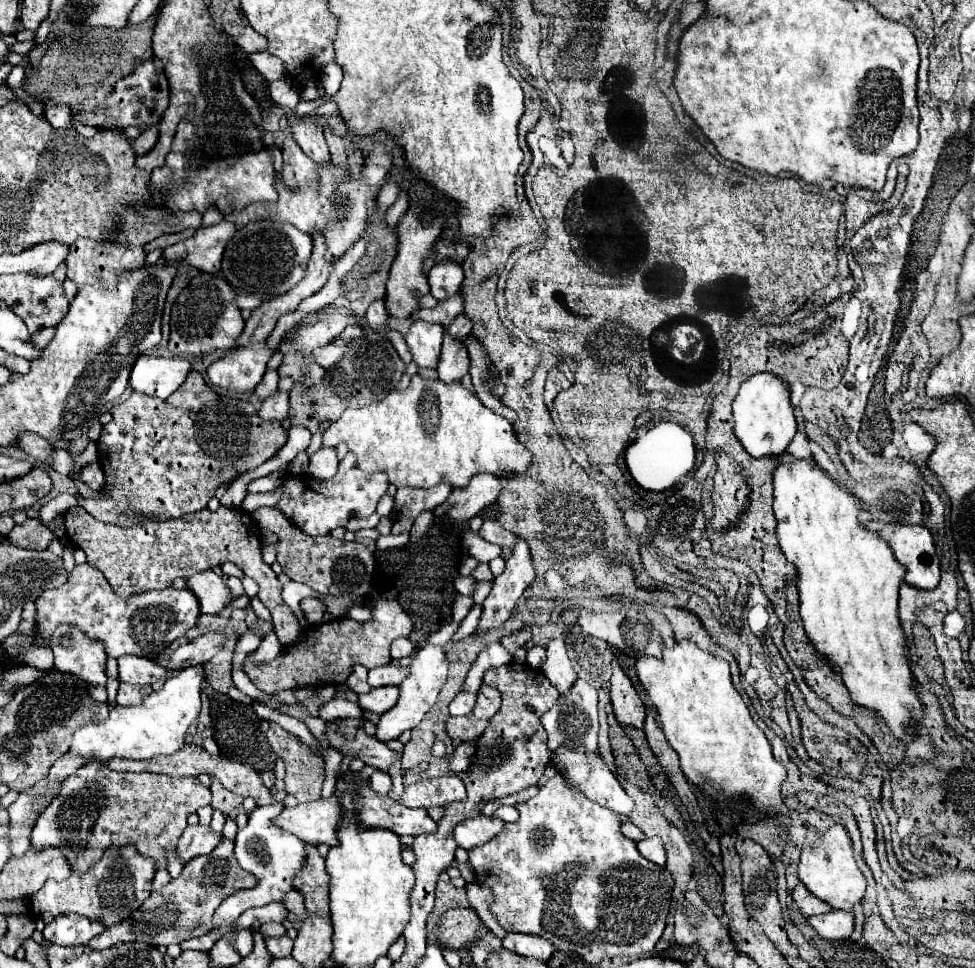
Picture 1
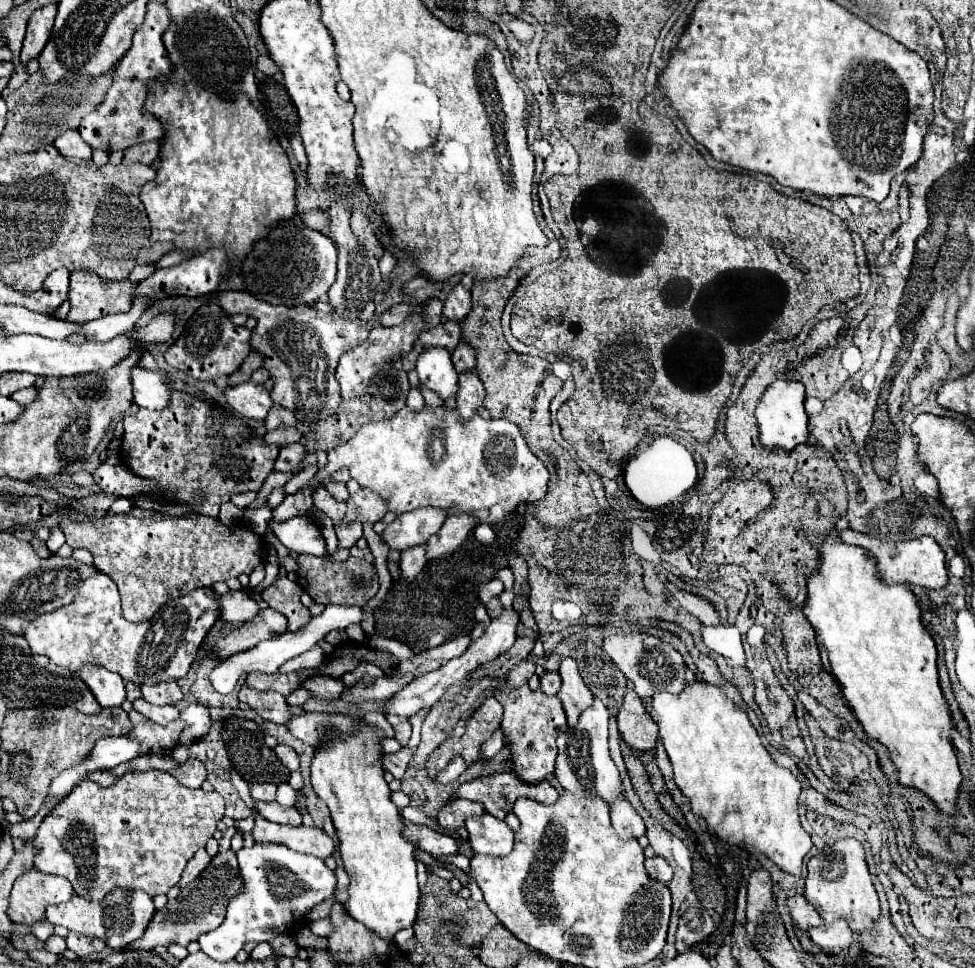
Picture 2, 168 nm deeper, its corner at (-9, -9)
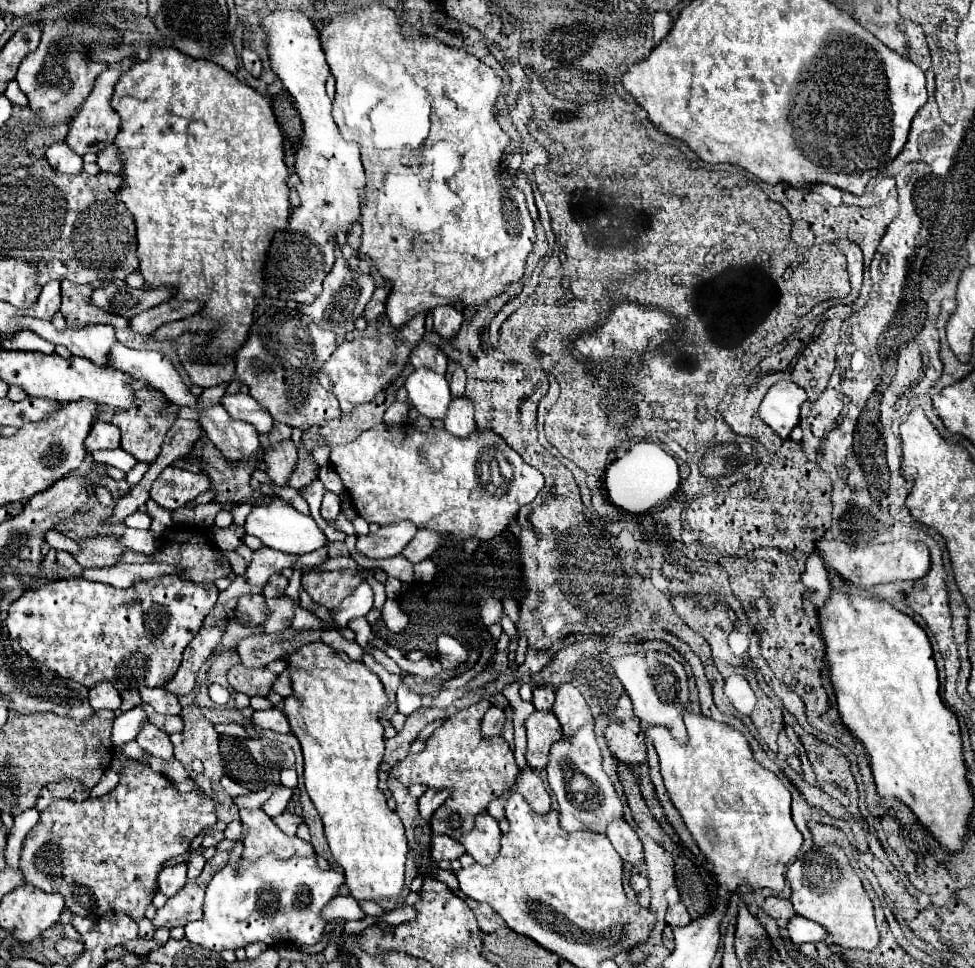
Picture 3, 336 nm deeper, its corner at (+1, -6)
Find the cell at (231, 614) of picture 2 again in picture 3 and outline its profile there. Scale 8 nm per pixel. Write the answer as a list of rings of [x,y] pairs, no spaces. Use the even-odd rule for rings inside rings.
[[[263,594],[241,598],[241,602],[237,604],[235,610],[241,610],[243,614],[249,614],[249,618],[253,618],[253,622],[249,622],[249,626],[257,626],[267,620],[267,606],[265,606]]]

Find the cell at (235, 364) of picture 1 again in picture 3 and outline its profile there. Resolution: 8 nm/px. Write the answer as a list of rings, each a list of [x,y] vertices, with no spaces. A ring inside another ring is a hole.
[[[233,394],[233,396],[223,396],[223,408],[229,412],[229,416],[233,420],[241,420],[241,422],[247,422],[251,426],[255,426],[255,430],[259,434],[269,434],[271,428],[273,428],[273,418],[271,414],[261,408],[261,404],[251,398],[249,394]]]

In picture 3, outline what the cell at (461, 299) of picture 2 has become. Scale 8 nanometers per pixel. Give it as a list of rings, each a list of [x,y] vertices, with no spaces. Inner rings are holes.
[[[437,306],[433,310],[433,320],[435,320],[435,332],[445,338],[445,340],[451,340],[455,338],[455,334],[459,332],[461,328],[461,322],[463,322],[463,314],[455,308],[455,306]]]

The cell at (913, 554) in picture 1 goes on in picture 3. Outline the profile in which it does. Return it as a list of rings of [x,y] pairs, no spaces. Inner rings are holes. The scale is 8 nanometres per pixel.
[[[821,538],[817,542],[817,552],[823,556],[825,564],[835,570],[843,580],[869,588],[875,584],[895,582],[895,580],[917,580],[923,578],[929,570],[929,550],[923,542],[891,542],[891,544],[873,544],[873,546],[853,546],[837,540]]]

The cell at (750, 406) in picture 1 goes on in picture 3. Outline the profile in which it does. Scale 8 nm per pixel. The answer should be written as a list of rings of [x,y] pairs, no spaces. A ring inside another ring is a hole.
[[[777,382],[763,398],[759,416],[781,438],[789,438],[791,430],[799,424],[799,412],[805,400],[805,390],[795,382]]]

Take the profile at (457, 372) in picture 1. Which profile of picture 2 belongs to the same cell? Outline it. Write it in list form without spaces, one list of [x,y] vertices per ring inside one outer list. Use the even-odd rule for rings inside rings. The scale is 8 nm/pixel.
[[[475,371],[459,373],[459,391],[457,391],[457,411],[463,419],[469,419],[475,411],[481,409],[485,397],[485,387]]]

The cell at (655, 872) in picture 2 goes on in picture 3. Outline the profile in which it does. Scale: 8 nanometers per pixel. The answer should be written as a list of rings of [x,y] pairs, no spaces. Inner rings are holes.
[[[635,872],[635,874],[631,876],[629,884],[631,884],[631,888],[635,890],[635,894],[639,894],[639,892],[643,892],[643,890],[649,888],[649,880],[647,880],[647,876],[641,874],[641,872]]]

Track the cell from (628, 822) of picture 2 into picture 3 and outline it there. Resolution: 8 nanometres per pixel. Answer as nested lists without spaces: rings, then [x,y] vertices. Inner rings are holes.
[[[625,820],[613,822],[607,830],[607,836],[609,836],[611,844],[615,846],[615,850],[619,852],[619,856],[623,858],[623,862],[631,864],[633,868],[641,868],[639,872],[645,872],[643,870],[645,868],[645,856],[643,856],[641,840]]]

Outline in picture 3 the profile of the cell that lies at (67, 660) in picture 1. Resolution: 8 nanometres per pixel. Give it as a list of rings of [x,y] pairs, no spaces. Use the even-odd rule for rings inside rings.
[[[101,682],[93,690],[89,690],[89,704],[95,710],[99,710],[99,708],[117,710],[121,704],[121,698],[119,698],[119,692],[113,690],[113,686],[109,686],[107,682]]]

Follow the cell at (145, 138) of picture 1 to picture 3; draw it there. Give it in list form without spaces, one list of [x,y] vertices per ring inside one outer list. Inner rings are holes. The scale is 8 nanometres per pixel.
[[[107,146],[105,150],[101,150],[97,154],[97,166],[101,168],[101,172],[111,172],[111,174],[119,174],[123,164],[117,158],[117,146]]]

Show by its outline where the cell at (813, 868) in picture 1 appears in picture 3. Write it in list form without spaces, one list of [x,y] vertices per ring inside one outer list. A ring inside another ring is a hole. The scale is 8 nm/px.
[[[829,844],[799,854],[797,860],[789,866],[785,878],[791,886],[791,904],[797,914],[821,924],[831,944],[859,950],[873,950],[879,944],[871,898],[867,896],[859,876],[839,846]]]

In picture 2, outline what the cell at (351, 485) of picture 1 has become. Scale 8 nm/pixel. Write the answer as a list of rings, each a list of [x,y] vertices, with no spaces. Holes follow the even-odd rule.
[[[361,487],[357,493],[349,495],[347,503],[347,513],[343,517],[343,523],[369,523],[375,525],[377,521],[381,521],[387,513],[387,501],[377,495],[371,489]]]

